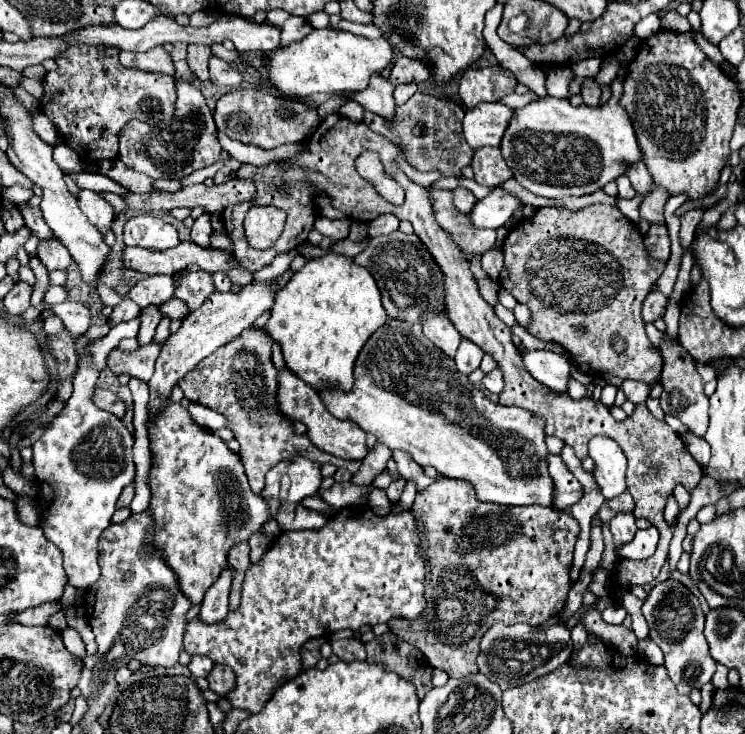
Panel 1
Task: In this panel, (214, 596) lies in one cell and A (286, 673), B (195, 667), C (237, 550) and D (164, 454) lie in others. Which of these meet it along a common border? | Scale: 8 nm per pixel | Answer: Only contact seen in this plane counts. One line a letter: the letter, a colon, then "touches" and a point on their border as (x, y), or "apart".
A: touches (212, 623)
B: apart
C: touches (232, 566)
D: touches (213, 584)

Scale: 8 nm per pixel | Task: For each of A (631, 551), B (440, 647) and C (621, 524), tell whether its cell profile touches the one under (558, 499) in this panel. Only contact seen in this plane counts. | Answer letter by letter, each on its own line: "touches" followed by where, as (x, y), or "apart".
A: apart
B: touches (560, 509)
C: apart

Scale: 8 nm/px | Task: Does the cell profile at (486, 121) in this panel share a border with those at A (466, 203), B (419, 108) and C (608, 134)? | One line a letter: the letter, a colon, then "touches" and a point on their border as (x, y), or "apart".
A: apart
B: touches (463, 134)
C: touches (507, 127)

